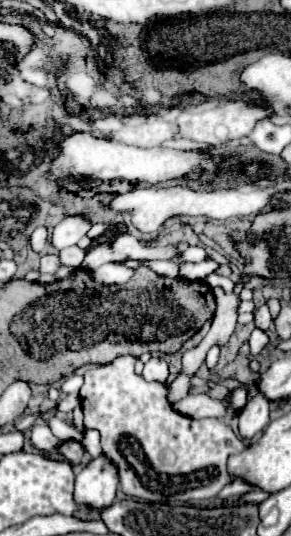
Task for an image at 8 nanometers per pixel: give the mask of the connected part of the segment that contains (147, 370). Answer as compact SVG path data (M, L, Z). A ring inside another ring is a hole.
M152 356L146 364L144 364L144 370L142 370L142 376L146 380L156 380L156 382L166 382L168 378L168 364L158 358L158 356Z

